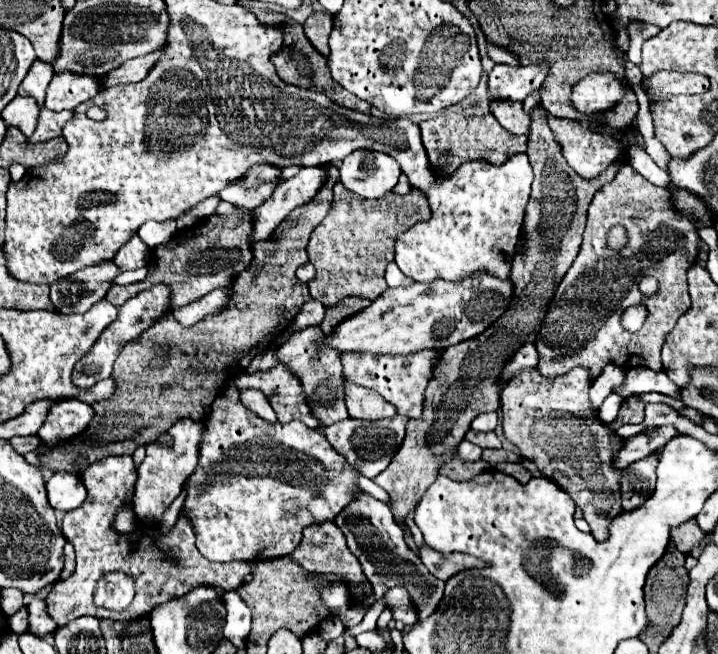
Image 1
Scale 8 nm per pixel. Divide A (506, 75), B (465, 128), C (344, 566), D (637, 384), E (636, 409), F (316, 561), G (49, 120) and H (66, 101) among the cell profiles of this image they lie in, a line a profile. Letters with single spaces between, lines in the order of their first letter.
A
B
C F
D
E
G
H

